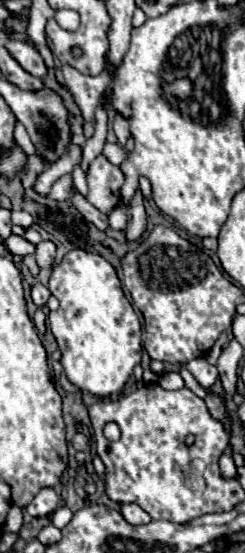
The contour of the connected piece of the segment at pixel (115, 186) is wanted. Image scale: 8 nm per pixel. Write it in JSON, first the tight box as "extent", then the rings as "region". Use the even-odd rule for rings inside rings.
{"extent":[87,155,125,215],"region":[[[99,155],[93,159],[87,173],[87,185],[89,185],[87,201],[101,213],[109,215],[121,203],[123,183],[125,175],[121,173],[121,169],[117,165],[111,165],[105,155]]]}

